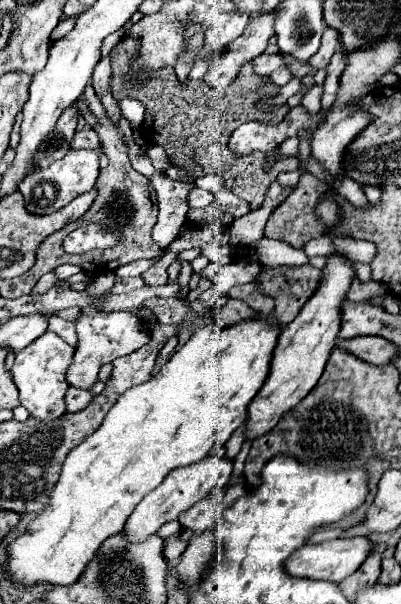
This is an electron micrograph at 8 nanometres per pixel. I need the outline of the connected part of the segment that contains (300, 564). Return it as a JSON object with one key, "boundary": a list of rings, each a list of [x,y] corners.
{"boundary":[[[354,536],[354,538],[338,538],[328,540],[320,544],[306,544],[300,548],[292,558],[288,558],[288,572],[294,572],[292,576],[308,576],[308,578],[328,578],[342,582],[350,574],[354,574],[364,560],[374,552],[374,542],[368,536]]]}

